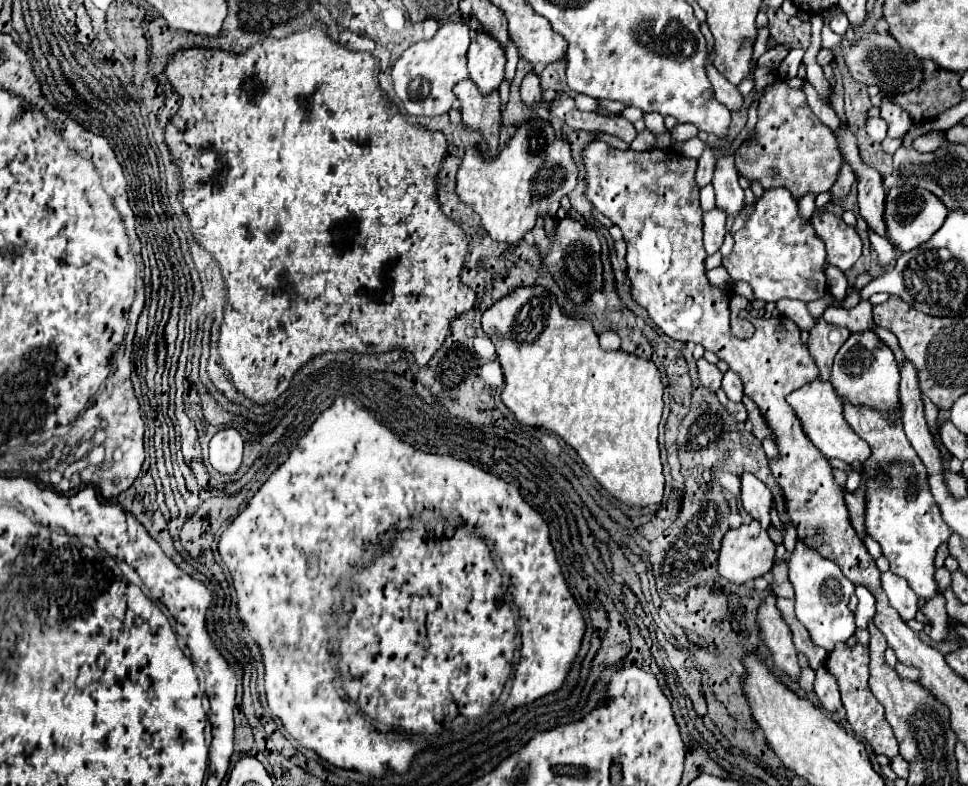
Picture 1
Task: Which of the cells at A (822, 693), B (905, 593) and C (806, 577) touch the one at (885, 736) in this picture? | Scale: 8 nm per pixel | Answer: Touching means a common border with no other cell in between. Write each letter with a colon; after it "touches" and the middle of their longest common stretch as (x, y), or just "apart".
A: touches (837, 684)
B: apart
C: touches (837, 644)

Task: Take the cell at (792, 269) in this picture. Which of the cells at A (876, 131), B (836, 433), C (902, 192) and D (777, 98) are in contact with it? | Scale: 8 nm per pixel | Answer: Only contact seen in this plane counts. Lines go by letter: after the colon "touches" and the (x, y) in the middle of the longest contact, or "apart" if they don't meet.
A: apart
B: apart
C: apart
D: touches (786, 189)

